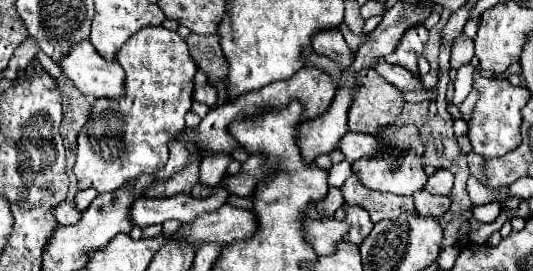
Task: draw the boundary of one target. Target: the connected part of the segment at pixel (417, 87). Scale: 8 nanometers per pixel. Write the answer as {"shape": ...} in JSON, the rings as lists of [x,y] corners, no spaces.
{"shape":[[[380,59],[374,69],[386,77],[386,81],[390,81],[392,85],[396,85],[400,91],[428,91],[424,89],[422,81],[418,77],[414,77],[408,69],[402,69],[402,67],[394,67],[394,65],[388,65],[384,59]]]}

